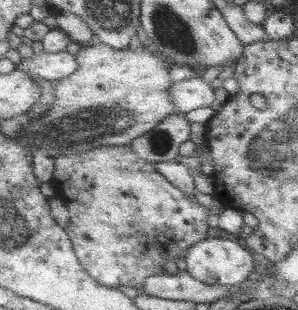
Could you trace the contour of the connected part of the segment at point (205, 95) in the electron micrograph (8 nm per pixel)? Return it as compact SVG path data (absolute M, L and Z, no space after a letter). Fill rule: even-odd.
M203 72L193 79L175 82L172 94L182 114L201 107L211 107L216 100L215 88L203 77Z

